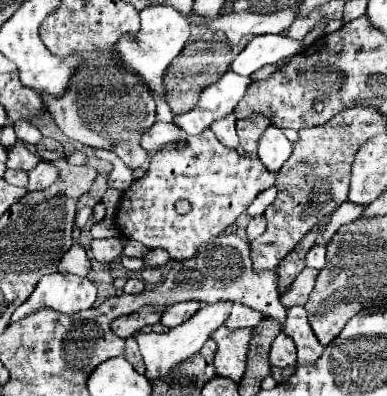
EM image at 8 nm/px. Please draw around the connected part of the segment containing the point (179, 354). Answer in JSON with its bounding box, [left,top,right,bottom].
[134,300,234,380]

